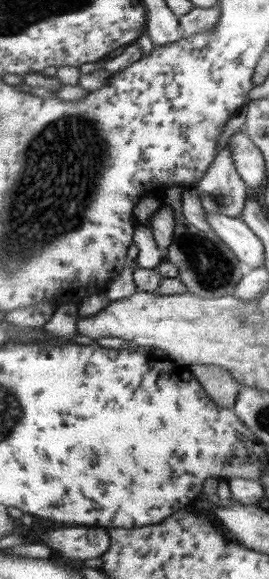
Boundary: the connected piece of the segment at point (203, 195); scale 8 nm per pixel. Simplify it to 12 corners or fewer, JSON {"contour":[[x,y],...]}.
{"contour":[[227,147],[195,184],[204,210],[240,218],[251,191]]}

